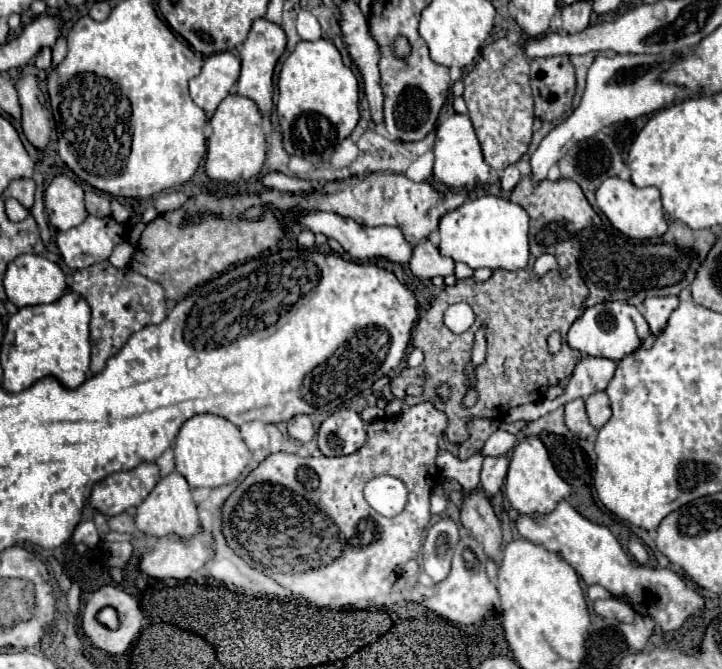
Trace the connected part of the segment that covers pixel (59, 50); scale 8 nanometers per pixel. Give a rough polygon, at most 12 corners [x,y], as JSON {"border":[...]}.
{"border":[[60,37],[52,47],[52,67],[46,71],[50,77],[64,61],[66,39]]}

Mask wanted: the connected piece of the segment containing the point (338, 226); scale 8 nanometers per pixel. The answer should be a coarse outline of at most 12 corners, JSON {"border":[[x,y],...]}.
{"border":[[310,211],[292,221],[336,239],[358,261],[406,265],[412,245],[398,227],[364,227]]}

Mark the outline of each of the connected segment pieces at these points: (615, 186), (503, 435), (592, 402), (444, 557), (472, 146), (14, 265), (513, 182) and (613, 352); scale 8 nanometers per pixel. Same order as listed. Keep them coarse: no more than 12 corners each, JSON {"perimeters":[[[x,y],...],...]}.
{"perimeters":[[[612,177],[596,205],[620,233],[656,239],[668,231],[656,187]],[[498,429],[490,435],[482,453],[504,457],[514,449],[516,437]],[[604,391],[586,399],[590,423],[596,429],[612,417],[610,401]],[[440,519],[426,533],[422,567],[434,583],[450,573],[458,527]],[[468,115],[436,129],[434,181],[476,191],[498,183]],[[44,255],[8,263],[4,289],[16,307],[56,303],[68,289]],[[516,165],[502,171],[500,185],[506,195],[520,183],[520,171]],[[624,301],[584,309],[568,345],[588,357],[620,361],[648,331]]]}

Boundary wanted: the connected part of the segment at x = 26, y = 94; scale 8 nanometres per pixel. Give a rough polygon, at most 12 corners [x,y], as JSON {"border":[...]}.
{"border":[[38,81],[16,83],[22,131],[36,149],[50,141],[50,115]]}

